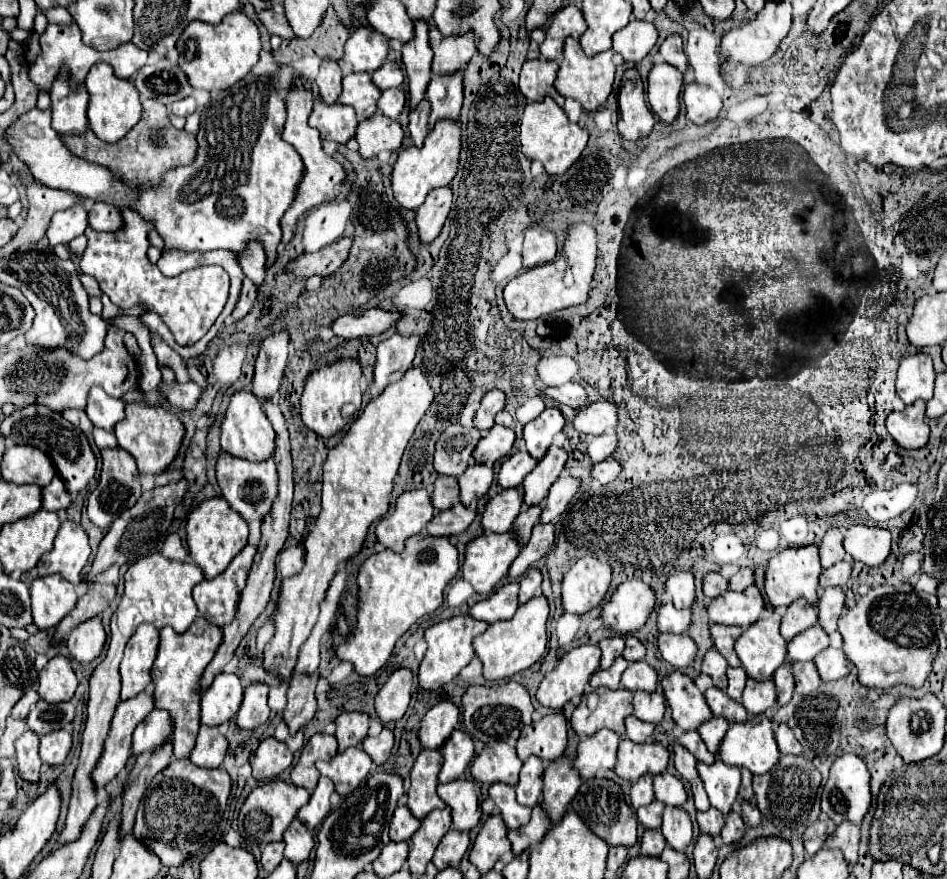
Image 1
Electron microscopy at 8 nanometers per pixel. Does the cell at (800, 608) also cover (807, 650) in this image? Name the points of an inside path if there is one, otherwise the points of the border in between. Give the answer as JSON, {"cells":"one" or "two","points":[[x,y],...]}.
{"cells":"two","points":[[788,642],[792,641],[796,635],[818,624]]}

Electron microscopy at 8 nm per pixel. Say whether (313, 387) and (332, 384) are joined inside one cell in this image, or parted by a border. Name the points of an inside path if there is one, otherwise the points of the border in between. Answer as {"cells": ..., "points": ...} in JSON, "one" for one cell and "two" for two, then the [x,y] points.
{"cells":"one","points":[[323,386]]}

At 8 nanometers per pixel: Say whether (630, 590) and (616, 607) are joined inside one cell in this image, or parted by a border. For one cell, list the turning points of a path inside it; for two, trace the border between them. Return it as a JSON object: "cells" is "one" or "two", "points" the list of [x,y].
{"cells":"one","points":[[624,599]]}

